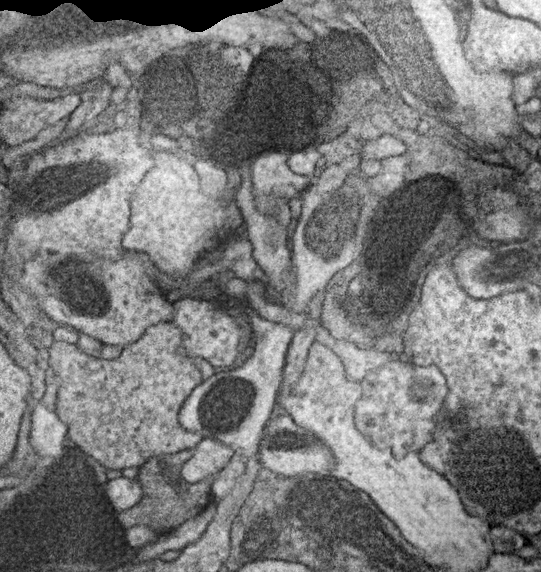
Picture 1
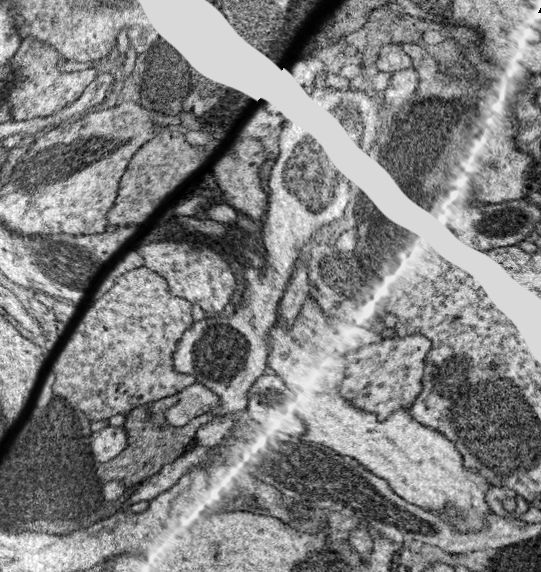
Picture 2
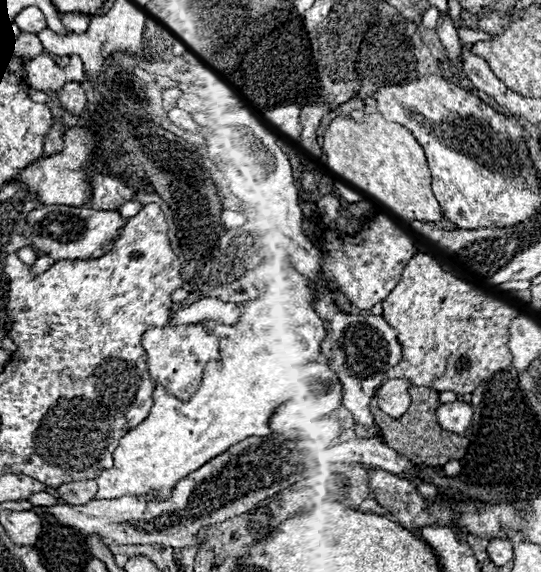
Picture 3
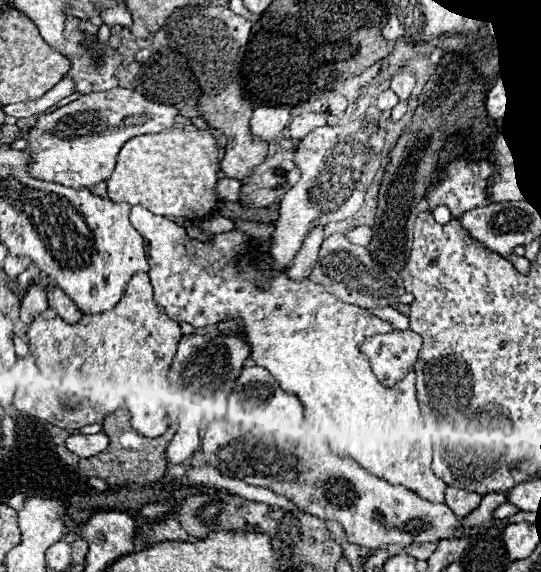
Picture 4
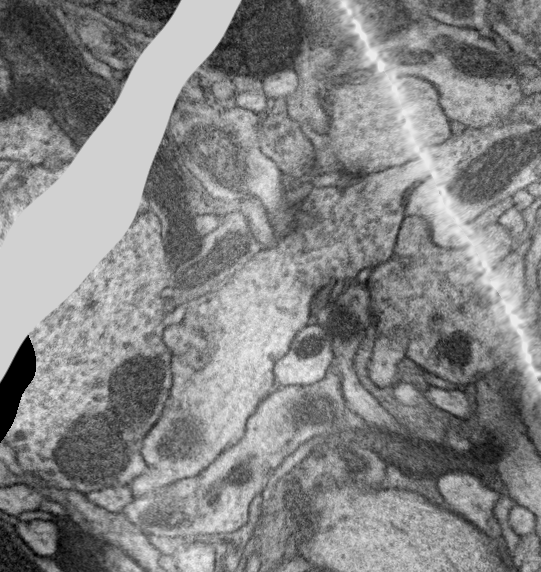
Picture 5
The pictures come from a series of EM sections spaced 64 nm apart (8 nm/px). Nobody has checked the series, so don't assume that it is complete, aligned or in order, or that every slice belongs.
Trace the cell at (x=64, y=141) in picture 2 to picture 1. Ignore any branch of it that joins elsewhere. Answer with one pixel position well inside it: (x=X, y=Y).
(x=73, y=203)

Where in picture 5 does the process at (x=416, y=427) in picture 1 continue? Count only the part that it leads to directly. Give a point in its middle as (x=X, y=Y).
(x=182, y=340)

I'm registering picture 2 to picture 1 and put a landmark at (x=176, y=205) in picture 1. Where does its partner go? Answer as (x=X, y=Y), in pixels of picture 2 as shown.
(x=166, y=175)

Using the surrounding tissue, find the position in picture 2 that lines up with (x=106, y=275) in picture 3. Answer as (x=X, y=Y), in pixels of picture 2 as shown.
(x=461, y=278)

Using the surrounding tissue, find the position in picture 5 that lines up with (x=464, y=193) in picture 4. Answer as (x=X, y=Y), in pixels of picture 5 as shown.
(x=26, y=144)

